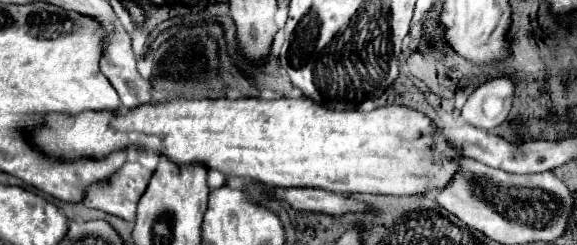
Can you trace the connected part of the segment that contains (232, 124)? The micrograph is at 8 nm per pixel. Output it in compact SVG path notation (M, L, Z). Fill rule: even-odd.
M299 97L299 99L173 99L169 103L155 103L149 107L137 107L137 111L125 111L125 115L117 113L95 113L95 111L85 111L77 117L67 117L67 115L49 115L49 123L45 127L39 127L35 133L35 143L43 147L43 151L49 151L49 155L65 155L69 159L85 159L93 155L93 159L101 159L101 155L109 155L109 151L117 149L127 149L129 145L137 145L139 151L155 151L157 155L165 155L167 159L173 159L175 163L205 163L209 169L217 169L227 177L253 177L269 187L317 187L333 193L371 193L371 195L423 195L427 191L441 191L445 189L453 175L459 171L459 159L463 159L459 147L445 147L441 151L435 149L435 125L431 123L429 117L423 113L401 107L401 105L385 105L377 107L373 111L335 111L327 109L321 103L315 103L313 99Z

